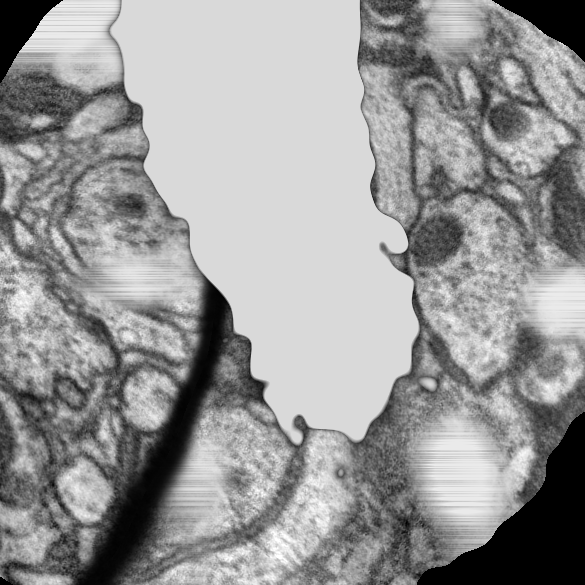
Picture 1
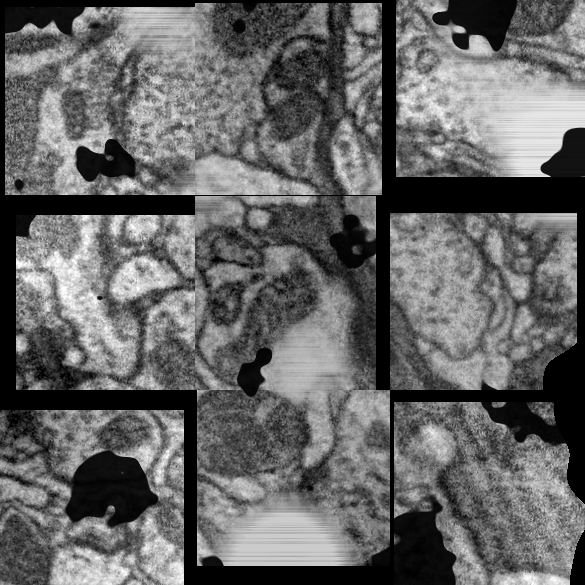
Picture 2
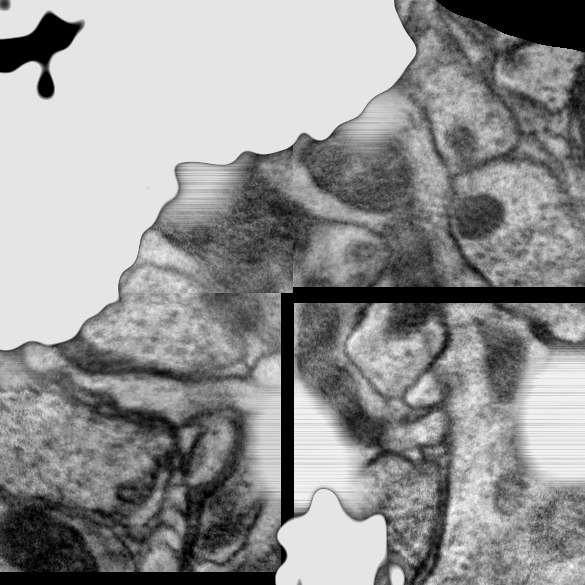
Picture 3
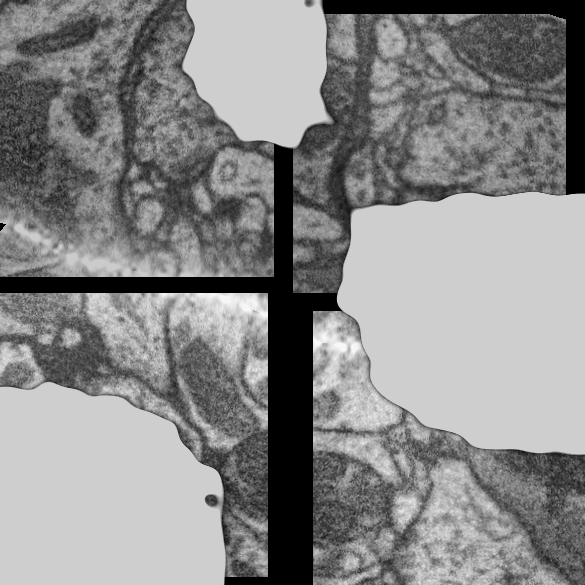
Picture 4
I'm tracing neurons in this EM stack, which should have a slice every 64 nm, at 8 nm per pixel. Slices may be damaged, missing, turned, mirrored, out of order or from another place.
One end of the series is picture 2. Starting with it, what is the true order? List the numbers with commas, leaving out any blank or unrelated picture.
2, 4, 3, 1

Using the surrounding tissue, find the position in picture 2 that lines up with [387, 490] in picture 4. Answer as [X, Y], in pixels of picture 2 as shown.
[304, 425]

